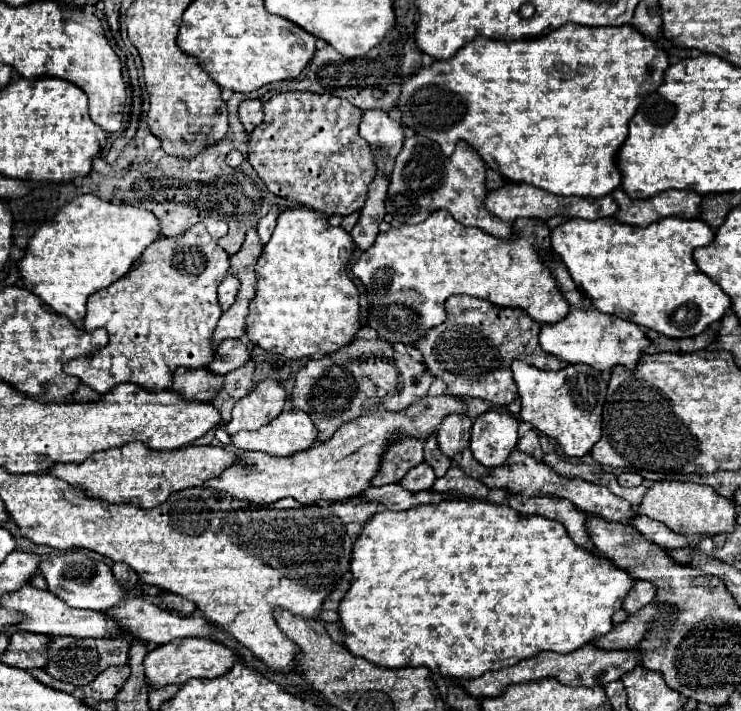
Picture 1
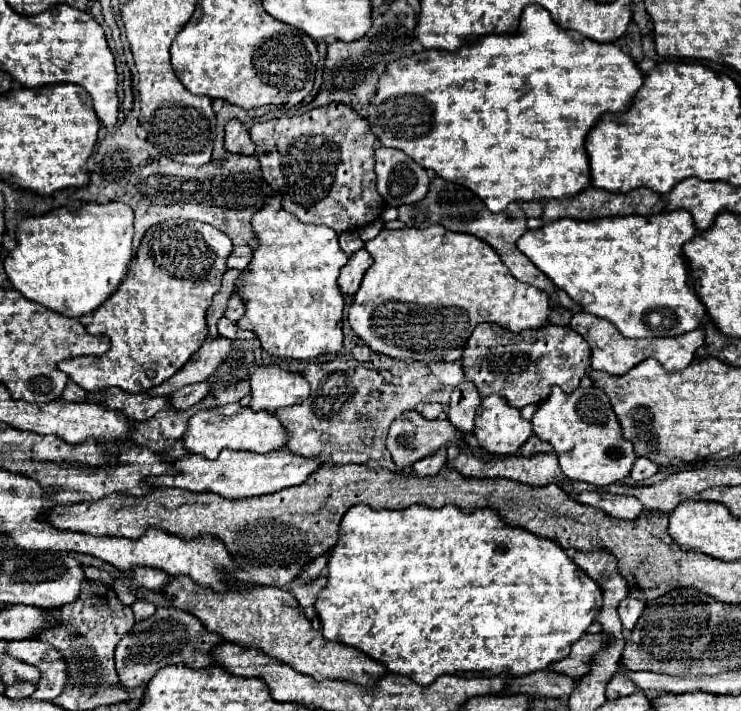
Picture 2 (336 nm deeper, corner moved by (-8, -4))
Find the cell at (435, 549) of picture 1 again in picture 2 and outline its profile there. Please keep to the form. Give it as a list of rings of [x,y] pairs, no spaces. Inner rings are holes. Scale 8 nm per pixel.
[[[354,505],[352,509],[348,509],[348,513],[344,515],[342,523],[340,523],[340,539],[338,543],[332,547],[330,551],[330,559],[328,559],[328,585],[318,593],[318,599],[316,599],[316,611],[318,611],[318,617],[322,621],[322,635],[330,641],[338,641],[338,643],[344,643],[348,647],[354,647],[362,653],[366,653],[368,657],[376,659],[378,663],[386,665],[388,671],[392,673],[400,673],[400,675],[406,675],[410,679],[414,679],[418,685],[430,685],[436,677],[440,675],[526,675],[526,673],[534,673],[538,669],[546,669],[548,665],[564,659],[568,653],[570,653],[570,647],[574,641],[578,641],[580,637],[586,635],[586,629],[594,623],[596,615],[598,615],[598,609],[602,607],[602,591],[598,589],[598,583],[592,579],[592,577],[586,577],[586,573],[582,573],[582,569],[578,569],[578,565],[574,565],[574,561],[564,553],[564,549],[556,543],[556,541],[550,541],[550,539],[544,539],[544,537],[538,537],[526,529],[514,529],[510,525],[506,525],[506,521],[502,521],[498,517],[498,513],[494,513],[492,509],[476,509],[474,513],[462,513],[460,509],[456,509],[454,505],[444,505],[440,509],[430,509],[430,507],[424,507],[424,505],[410,505],[406,509],[398,509],[398,511],[374,511],[370,509],[368,505]]]

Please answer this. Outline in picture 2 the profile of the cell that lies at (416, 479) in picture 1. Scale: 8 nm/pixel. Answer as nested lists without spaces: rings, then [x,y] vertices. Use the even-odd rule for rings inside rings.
[[[442,449],[440,453],[434,453],[434,455],[418,461],[418,463],[414,463],[412,465],[412,473],[418,475],[418,477],[420,475],[422,477],[434,477],[444,469],[444,463],[446,463],[446,451]]]

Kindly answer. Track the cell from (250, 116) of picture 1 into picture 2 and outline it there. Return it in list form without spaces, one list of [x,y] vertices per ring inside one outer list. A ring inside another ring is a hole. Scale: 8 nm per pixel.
[[[232,119],[226,125],[224,147],[230,153],[242,153],[242,155],[252,155],[254,149],[256,149],[256,145],[252,143],[252,139],[248,135],[248,127],[242,121],[238,121],[238,119]]]

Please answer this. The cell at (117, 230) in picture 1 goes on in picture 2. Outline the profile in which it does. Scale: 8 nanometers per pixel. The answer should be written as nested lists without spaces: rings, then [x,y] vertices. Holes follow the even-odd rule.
[[[86,203],[80,209],[54,209],[40,217],[28,217],[18,225],[18,245],[4,261],[4,269],[14,289],[60,315],[82,317],[96,311],[122,283],[132,261],[134,213],[126,203]]]

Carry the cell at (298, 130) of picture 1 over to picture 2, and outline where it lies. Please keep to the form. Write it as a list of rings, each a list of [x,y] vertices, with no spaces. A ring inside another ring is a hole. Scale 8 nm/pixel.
[[[330,103],[304,115],[278,117],[250,129],[262,165],[262,177],[282,195],[282,207],[302,223],[322,223],[334,231],[362,229],[382,215],[384,199],[376,191],[374,143],[370,125],[354,109]]]

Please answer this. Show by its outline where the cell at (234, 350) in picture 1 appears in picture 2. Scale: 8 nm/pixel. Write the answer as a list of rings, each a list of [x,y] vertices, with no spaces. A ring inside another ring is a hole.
[[[202,381],[202,383],[186,385],[186,387],[182,387],[180,391],[176,391],[176,393],[170,397],[170,403],[172,403],[172,407],[184,411],[184,409],[196,405],[198,401],[202,401],[206,395],[208,395],[208,381]]]

